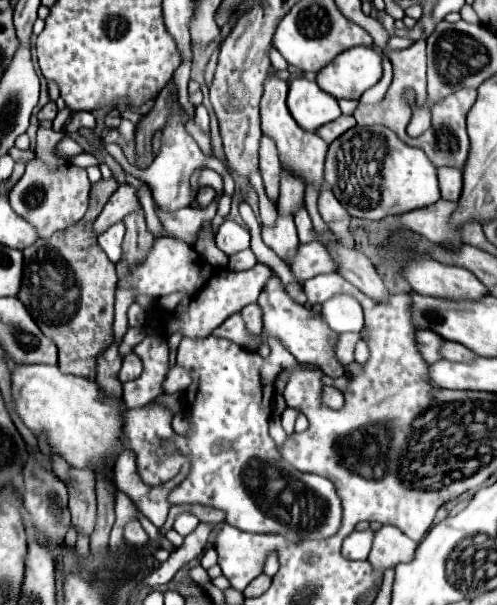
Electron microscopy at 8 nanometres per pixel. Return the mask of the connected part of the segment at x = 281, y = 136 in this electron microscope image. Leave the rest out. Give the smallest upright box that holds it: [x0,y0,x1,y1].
[260,69,328,183]

